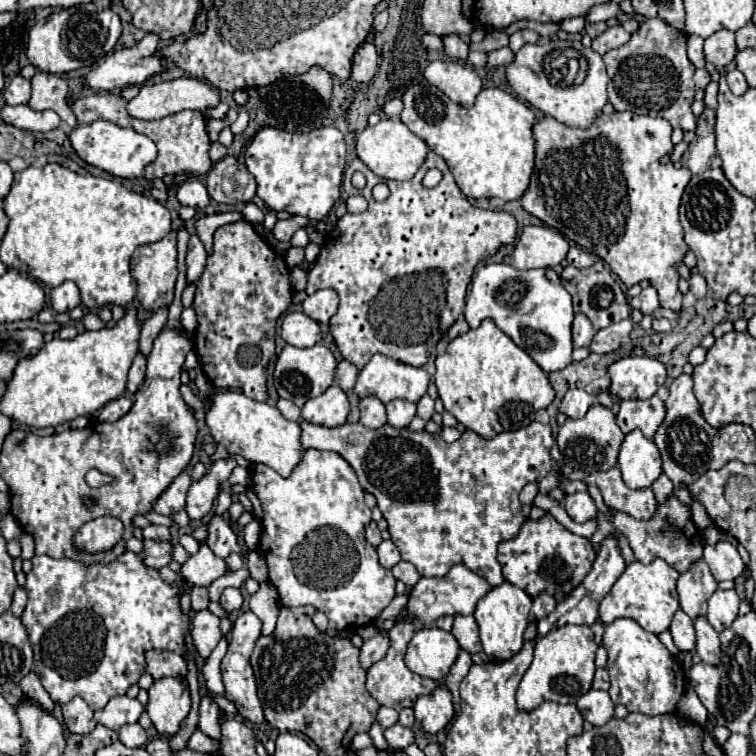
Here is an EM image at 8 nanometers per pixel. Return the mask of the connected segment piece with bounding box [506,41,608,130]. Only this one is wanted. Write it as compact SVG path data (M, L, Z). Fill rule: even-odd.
M552 41L542 46L536 44L526 44L520 48L520 52L516 54L514 62L506 66L506 78L510 82L510 86L514 88L514 92L518 96L522 96L528 104L532 104L534 108L538 108L540 112L544 112L546 116L556 118L558 122L572 126L572 128L590 128L594 124L594 120L598 118L598 114L602 112L604 104L608 102L608 94L606 94L606 86L608 86L608 74L606 74L606 66L602 62L600 54L594 54L592 48L586 48L586 60L590 64L588 76L580 86L567 86L565 88L560 85L552 85L546 80L544 68L542 68L542 60L544 56L554 49L566 49L573 47L575 44L571 41Z

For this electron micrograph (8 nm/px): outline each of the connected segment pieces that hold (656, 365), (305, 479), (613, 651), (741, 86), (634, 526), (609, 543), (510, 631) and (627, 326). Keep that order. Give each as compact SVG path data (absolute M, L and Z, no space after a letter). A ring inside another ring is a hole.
M628 356L614 362L608 368L610 394L614 398L638 398L646 400L656 394L656 390L666 380L666 368L662 362L648 356Z
M308 448L302 452L302 458L298 462L298 466L292 470L292 474L288 478L280 476L274 468L266 466L266 464L256 464L254 470L252 470L252 490L254 494L260 498L260 504L262 504L262 532L260 532L260 542L258 542L258 552L264 554L264 560L268 564L268 580L272 582L272 586L276 588L278 592L278 598L280 598L280 604L282 606L308 606L312 604L316 610L324 612L328 622L330 622L330 628L332 630L344 630L348 626L364 626L368 622L372 622L388 604L390 600L396 596L396 590L394 590L394 584L396 584L396 578L392 576L392 572L388 568L382 568L380 562L378 562L378 554L376 554L376 548L372 544L366 542L364 538L364 528L370 524L370 508L364 504L364 488L360 486L358 482L358 476L356 472L352 470L352 466L336 452L326 452L326 450L314 450L314 448Z
M618 618L612 624L606 624L602 646L608 650L608 694L614 704L624 704L628 712L640 712L646 716L676 712L676 704L686 686L684 672L656 634L642 630L642 626L630 618Z
M738 68L730 70L728 76L726 76L726 80L728 80L728 86L730 86L730 90L732 90L734 96L742 96L742 94L748 90L746 78L744 78L744 74L742 74Z
M672 492L664 504L658 504L656 514L650 520L638 520L638 518L632 518L630 514L614 512L612 522L614 522L616 530L622 536L626 536L630 548L634 550L636 560L640 560L642 564L650 564L656 558L662 558L678 572L686 572L686 570L690 570L692 564L696 564L702 558L702 548L704 548L702 532L698 532L698 528L692 520L690 506L682 504L676 498L676 492Z
M608 536L600 542L600 550L598 550L598 558L590 570L590 574L584 578L584 582L564 600L560 602L552 614L548 614L546 620L538 622L538 636L558 628L558 626L564 626L564 624L594 624L596 618L598 618L598 606L602 602L602 598L610 592L612 584L620 578L620 574L624 572L626 564L624 564L624 556L620 552L620 546L618 546L618 536Z
M502 582L500 586L490 588L488 594L476 604L474 618L480 628L482 648L490 660L502 662L502 660L508 660L520 652L520 648L524 644L522 634L528 626L530 608L532 608L532 598L524 590L520 590L518 586L514 586L510 582Z
M622 320L616 324L610 324L608 328L602 328L596 332L596 336L590 342L590 352L596 354L608 354L612 350L616 350L630 334L632 330L632 320Z

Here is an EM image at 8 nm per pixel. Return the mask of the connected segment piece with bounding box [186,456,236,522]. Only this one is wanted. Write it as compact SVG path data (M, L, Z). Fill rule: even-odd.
M232 456L216 460L206 476L190 486L190 494L186 500L186 512L192 522L202 522L208 514L212 514L212 504L218 494L218 486L222 480L228 480L232 470L236 468L236 460Z

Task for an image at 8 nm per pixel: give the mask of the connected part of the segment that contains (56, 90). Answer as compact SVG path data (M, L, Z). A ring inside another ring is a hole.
M36 72L36 76L32 78L32 98L28 106L38 112L54 110L64 124L76 128L76 118L66 104L66 92L68 92L66 80L48 72Z

